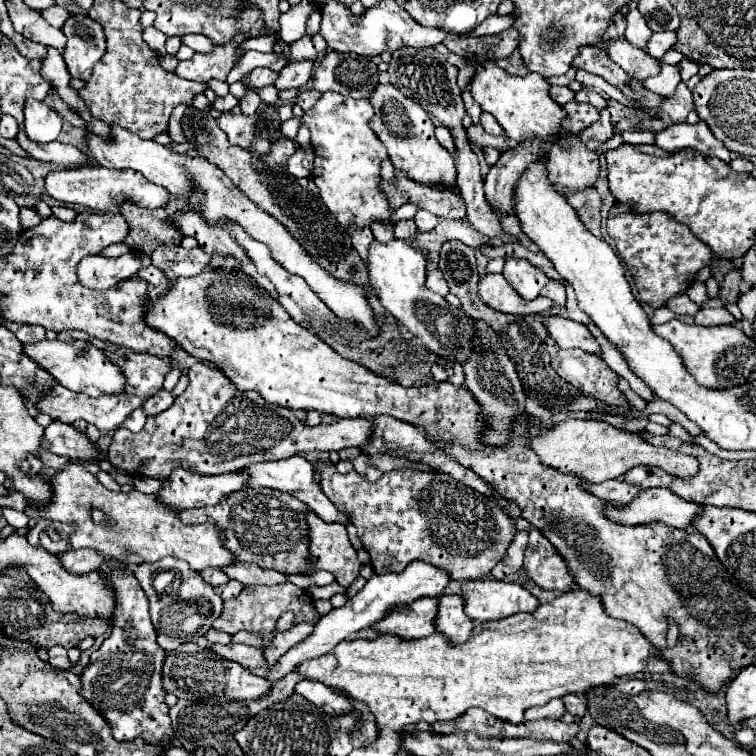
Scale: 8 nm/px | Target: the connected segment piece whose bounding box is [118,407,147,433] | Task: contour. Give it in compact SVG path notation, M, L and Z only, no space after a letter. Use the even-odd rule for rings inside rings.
M141 407L134 410L118 428L123 427L134 433L138 433L143 429L146 420L147 417L144 415Z

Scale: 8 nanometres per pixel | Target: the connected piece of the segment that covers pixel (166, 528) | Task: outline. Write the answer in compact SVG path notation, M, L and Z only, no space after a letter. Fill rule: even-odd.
M70 461L62 471L52 475L52 503L44 507L32 507L32 503L28 503L24 513L30 519L74 523L76 531L70 539L72 549L90 547L100 551L106 559L128 563L128 567L134 567L142 561L154 563L162 557L174 557L186 561L194 571L202 573L206 567L224 567L236 559L228 549L224 549L214 525L184 525L176 511L162 507L156 501L156 495L144 495L136 489L130 493L108 491L92 473L84 469L82 463L76 461ZM94 509L100 509L108 517L104 525L92 521Z

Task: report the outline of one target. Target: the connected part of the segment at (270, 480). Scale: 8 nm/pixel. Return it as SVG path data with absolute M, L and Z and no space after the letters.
M300 455L288 457L288 459L284 459L284 461L252 463L252 467L244 467L244 471L240 471L240 473L246 473L246 475L248 475L246 487L254 487L254 489L258 489L258 487L268 487L268 489L278 489L278 491L290 493L290 495L294 495L296 499L300 499L302 503L306 503L310 511L314 511L320 519L324 519L324 521L328 521L328 523L332 523L332 521L336 521L336 523L346 523L346 521L350 521L346 513L340 513L340 511L328 501L328 497L322 493L320 485L314 483L314 479L312 479L312 463L306 461L306 459L300 457Z

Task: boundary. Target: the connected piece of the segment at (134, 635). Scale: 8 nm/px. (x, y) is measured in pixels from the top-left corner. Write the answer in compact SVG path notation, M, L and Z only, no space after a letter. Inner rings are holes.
M124 567L124 571L112 571L110 585L116 591L116 619L112 621L110 637L90 655L90 663L80 673L80 695L104 715L116 741L126 743L142 737L146 743L156 745L174 735L160 677L166 651L156 641L156 629L148 615L148 599L132 569Z

